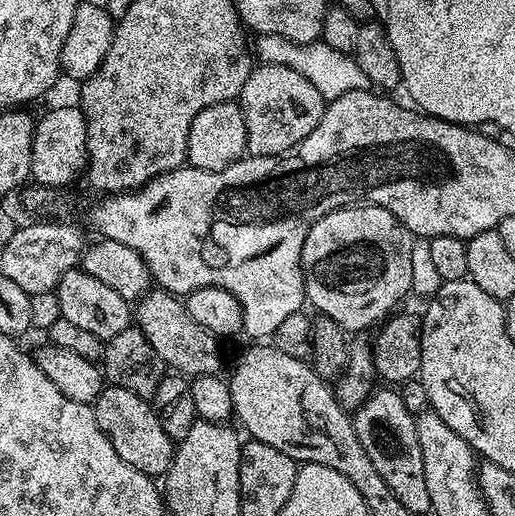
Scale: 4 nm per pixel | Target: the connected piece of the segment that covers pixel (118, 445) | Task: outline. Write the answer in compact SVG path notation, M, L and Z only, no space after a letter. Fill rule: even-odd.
M105 384L92 410L98 419L98 427L102 427L114 451L118 451L120 458L130 463L130 467L153 479L163 478L167 474L172 465L174 443L170 435L166 435L155 408L145 398L134 395L134 391L126 391L126 387Z

